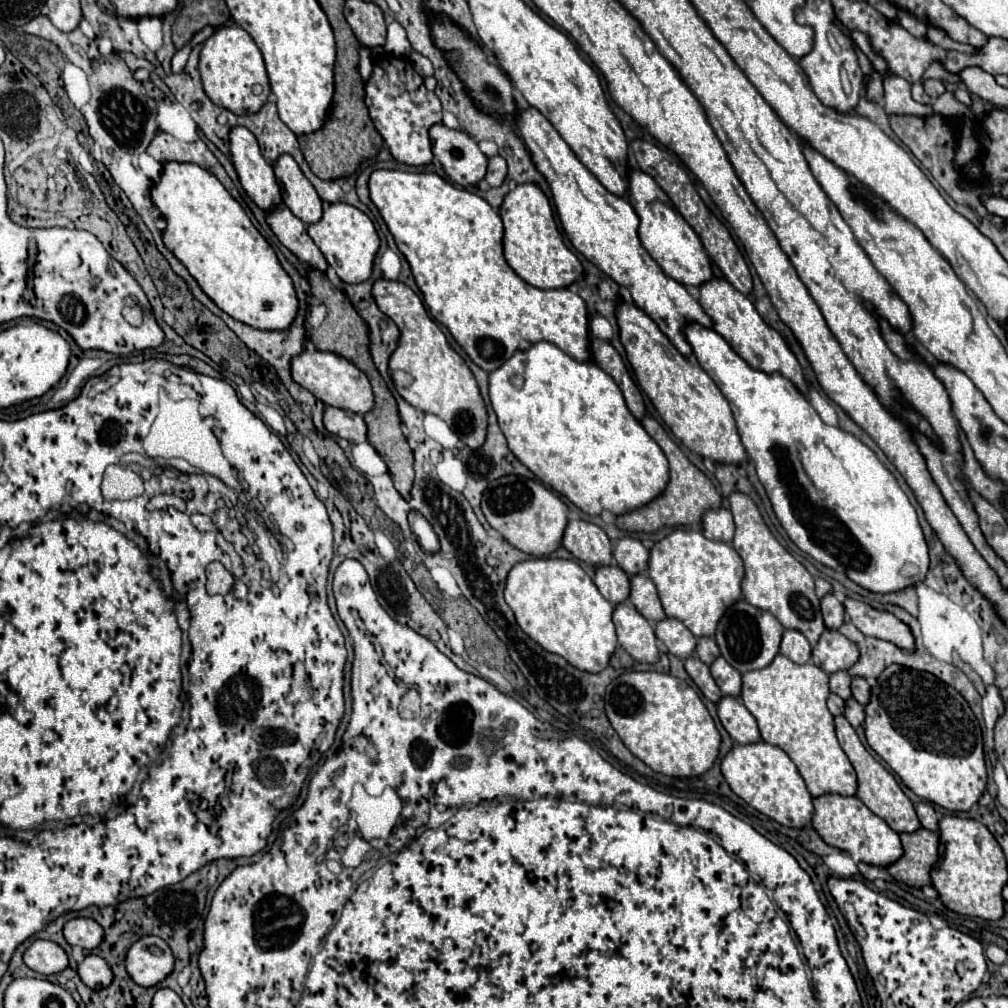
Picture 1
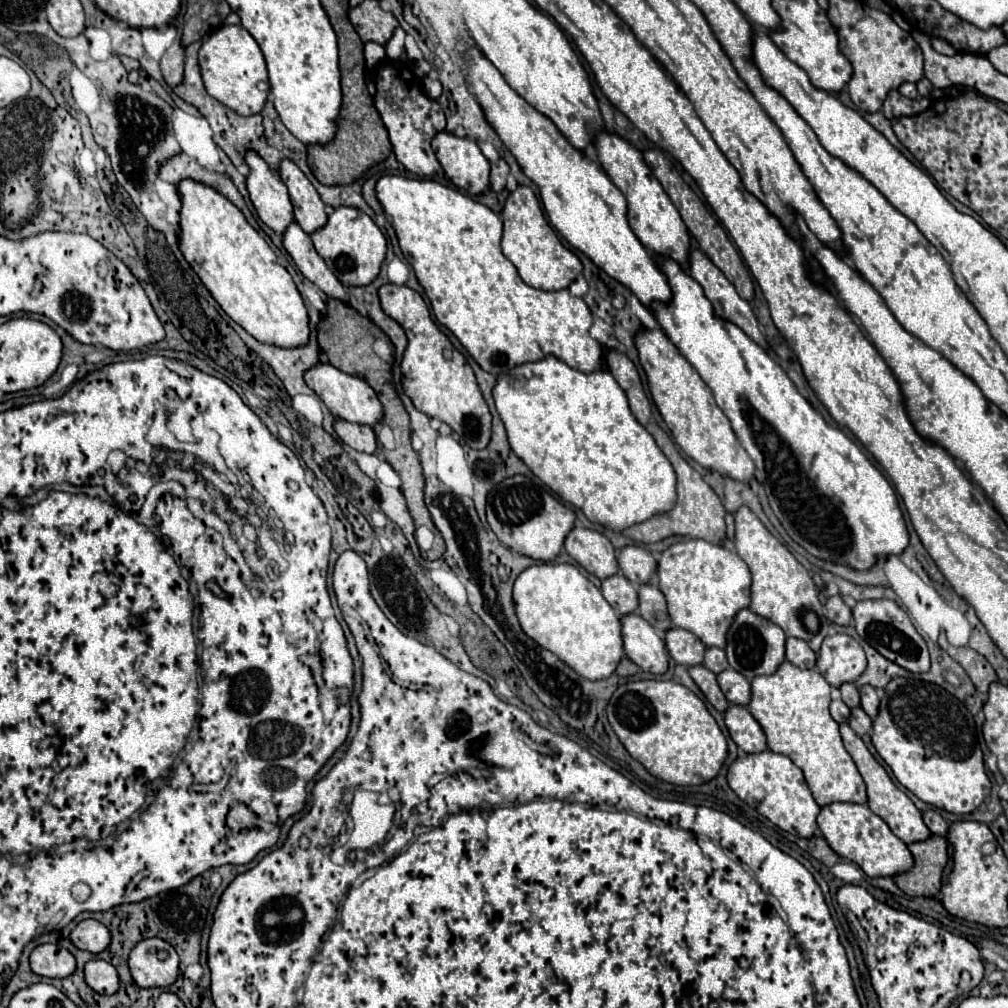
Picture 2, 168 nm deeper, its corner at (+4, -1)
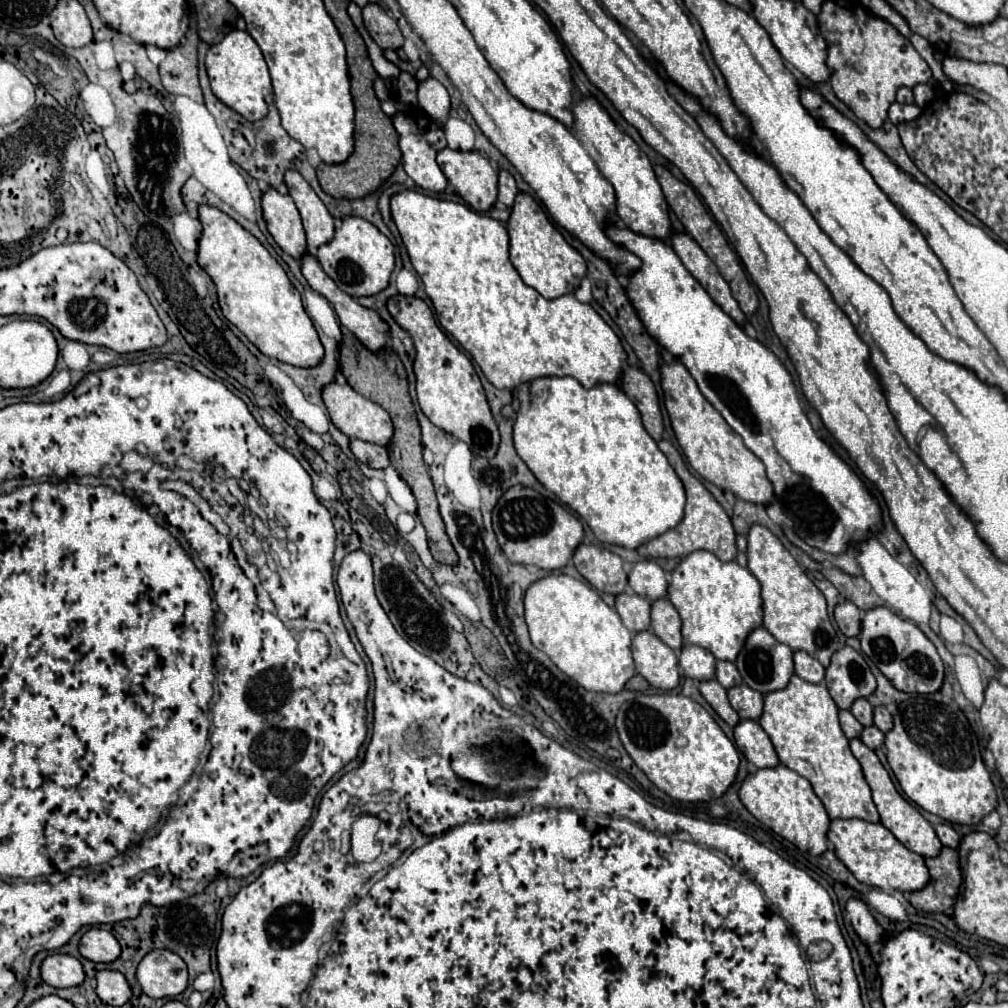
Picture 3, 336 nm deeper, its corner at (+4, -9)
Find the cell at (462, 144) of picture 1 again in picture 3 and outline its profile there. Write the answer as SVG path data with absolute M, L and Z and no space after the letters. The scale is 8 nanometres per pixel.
M443 148L437 154L437 162L455 192L473 210L485 212L493 206L497 200L497 172L481 152Z

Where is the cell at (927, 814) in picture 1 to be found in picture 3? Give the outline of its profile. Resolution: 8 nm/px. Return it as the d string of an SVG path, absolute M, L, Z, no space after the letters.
M939 824L939 826L935 828L935 834L937 834L937 838L941 840L941 844L943 844L943 846L949 846L949 848L957 848L957 844L959 844L959 840L961 840L961 836L959 836L949 824Z

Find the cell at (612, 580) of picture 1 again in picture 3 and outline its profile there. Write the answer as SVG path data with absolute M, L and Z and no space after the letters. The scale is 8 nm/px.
M625 592L617 594L617 596L615 596L615 610L617 610L617 614L621 616L623 624L625 624L633 634L637 634L637 632L649 628L649 624L651 624L651 620L649 620L651 604L649 604L645 598L637 596L637 594L633 594L633 596L629 596L629 594L625 594Z

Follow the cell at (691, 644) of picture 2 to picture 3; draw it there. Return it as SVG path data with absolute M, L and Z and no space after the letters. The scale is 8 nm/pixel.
M685 644L679 654L679 666L683 674L693 680L711 680L715 676L715 656L695 644Z

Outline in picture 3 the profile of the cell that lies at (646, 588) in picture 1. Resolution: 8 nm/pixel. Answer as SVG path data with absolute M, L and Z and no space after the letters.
M659 598L651 604L651 630L675 652L683 646L681 620L675 606L667 598Z

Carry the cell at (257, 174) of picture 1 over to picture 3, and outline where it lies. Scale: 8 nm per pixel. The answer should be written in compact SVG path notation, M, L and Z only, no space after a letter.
M267 188L261 196L263 220L269 234L281 246L281 250L293 258L301 258L307 250L305 232L301 226L299 210L289 194L281 194L275 188Z

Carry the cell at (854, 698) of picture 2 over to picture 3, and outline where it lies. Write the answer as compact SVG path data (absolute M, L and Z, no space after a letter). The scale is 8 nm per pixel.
M857 698L851 706L851 714L863 724L863 726L871 726L873 724L873 706L865 700L865 698Z

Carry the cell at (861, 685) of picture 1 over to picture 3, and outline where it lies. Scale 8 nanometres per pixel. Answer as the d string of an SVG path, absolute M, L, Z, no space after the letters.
M875 706L873 708L873 724L883 732L893 728L893 718L891 718L891 714L889 714L889 710L885 706Z

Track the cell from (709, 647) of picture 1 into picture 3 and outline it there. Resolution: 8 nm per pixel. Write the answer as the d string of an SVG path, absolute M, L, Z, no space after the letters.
M717 662L717 670L715 670L715 680L723 686L723 688L731 688L737 684L743 684L737 668L733 662Z

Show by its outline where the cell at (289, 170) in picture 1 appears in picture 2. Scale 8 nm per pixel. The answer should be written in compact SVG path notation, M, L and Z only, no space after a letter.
M283 160L279 174L281 174L281 180L285 182L285 186L289 188L297 224L307 234L313 234L315 230L323 228L327 222L325 204L319 198L313 184L307 180L307 176L299 170L299 166L295 166L291 160Z

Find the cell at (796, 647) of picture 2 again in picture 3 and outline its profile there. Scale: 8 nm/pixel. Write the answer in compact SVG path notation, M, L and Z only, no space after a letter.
M803 650L795 652L793 660L795 660L795 674L799 678L803 678L807 682L815 682L815 684L823 680L825 668L815 658L811 658L807 652L803 652Z

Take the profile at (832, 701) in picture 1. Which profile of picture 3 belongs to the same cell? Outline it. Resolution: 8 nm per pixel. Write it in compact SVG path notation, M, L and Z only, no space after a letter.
M849 710L839 712L839 724L841 724L841 730L845 732L847 738L857 738L863 730L863 726L855 720L855 716Z

